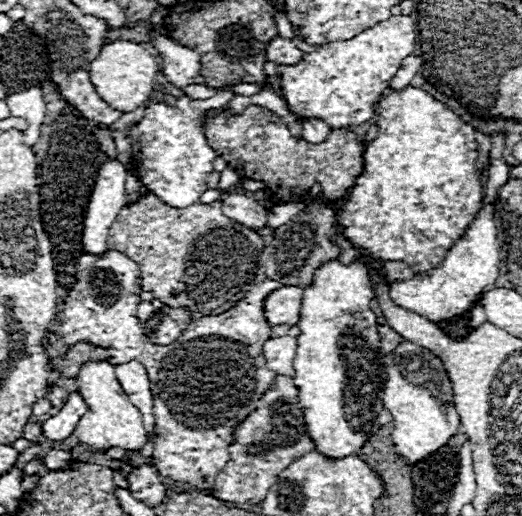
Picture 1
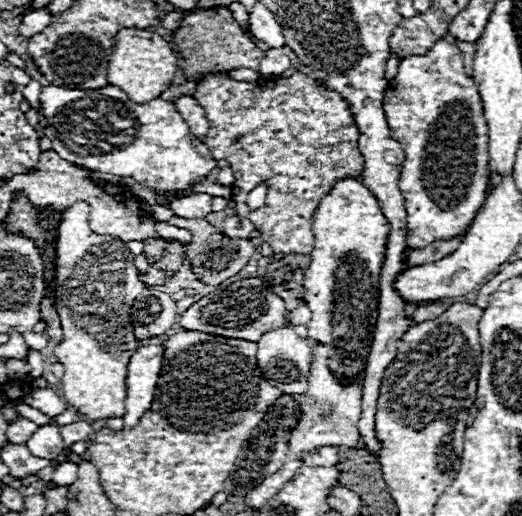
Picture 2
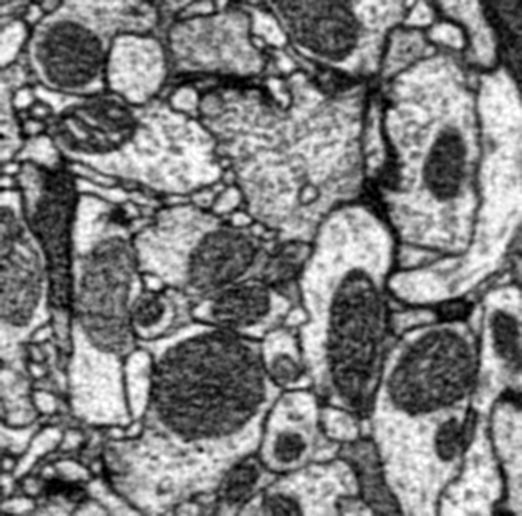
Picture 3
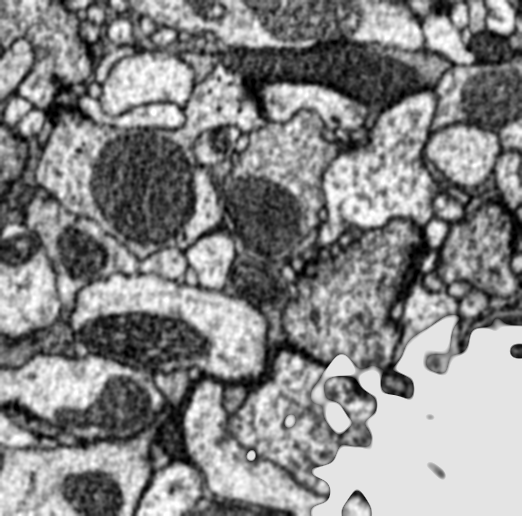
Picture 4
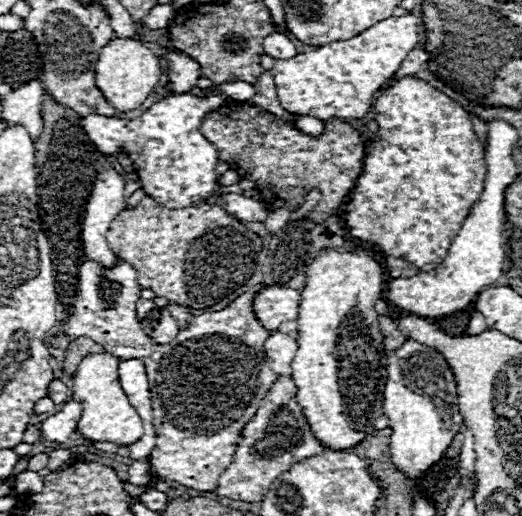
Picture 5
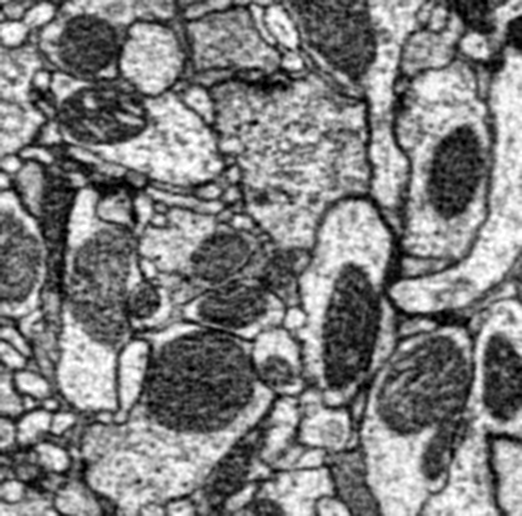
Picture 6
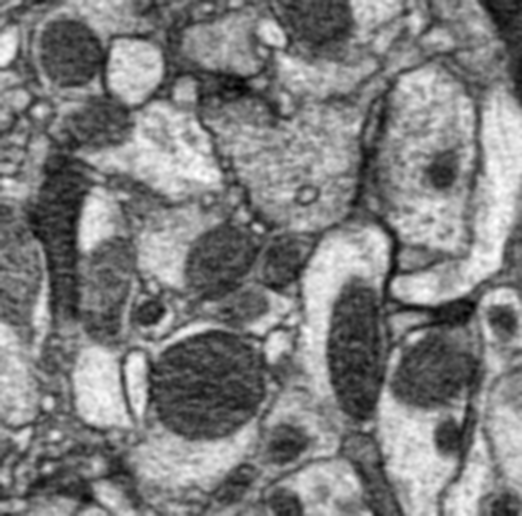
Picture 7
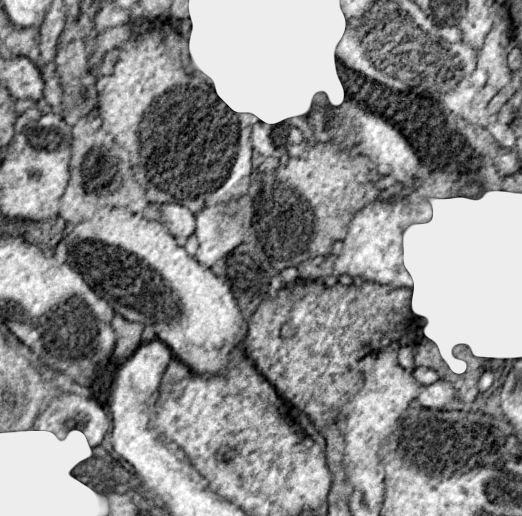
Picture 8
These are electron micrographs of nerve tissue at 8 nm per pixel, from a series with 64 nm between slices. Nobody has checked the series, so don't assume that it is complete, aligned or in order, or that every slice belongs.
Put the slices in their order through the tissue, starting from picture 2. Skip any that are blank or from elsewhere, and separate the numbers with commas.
2, 6, 3, 7, 8, 4, 5, 1

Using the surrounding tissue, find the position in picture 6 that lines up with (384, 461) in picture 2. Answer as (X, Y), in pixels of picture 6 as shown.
(370, 469)

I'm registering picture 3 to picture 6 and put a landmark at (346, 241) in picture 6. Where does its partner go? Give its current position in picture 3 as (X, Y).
(345, 235)

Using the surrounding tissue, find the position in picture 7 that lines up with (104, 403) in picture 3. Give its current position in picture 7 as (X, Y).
(104, 403)

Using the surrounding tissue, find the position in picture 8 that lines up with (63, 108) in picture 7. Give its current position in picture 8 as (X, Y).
(497, 182)

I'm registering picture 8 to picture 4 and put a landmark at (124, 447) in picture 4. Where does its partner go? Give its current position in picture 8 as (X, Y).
(54, 364)

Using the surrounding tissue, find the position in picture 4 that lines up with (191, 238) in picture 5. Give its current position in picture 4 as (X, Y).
(291, 191)

